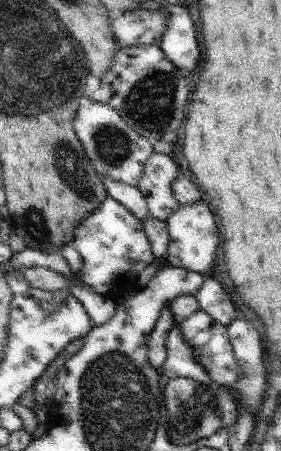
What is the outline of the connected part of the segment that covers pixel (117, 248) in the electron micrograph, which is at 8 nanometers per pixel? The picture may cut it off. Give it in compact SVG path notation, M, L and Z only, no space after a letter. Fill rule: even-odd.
M110 196L106 197L98 210L83 219L69 245L84 259L84 268L77 277L91 286L91 290L103 295L116 286L124 287L124 280L130 275L138 276L155 260L143 222Z

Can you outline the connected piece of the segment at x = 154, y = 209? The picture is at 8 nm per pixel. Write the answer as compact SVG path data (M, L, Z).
M152 153L145 162L138 188L146 199L149 213L156 219L166 221L180 204L176 200L173 182L182 174L176 162L160 153Z

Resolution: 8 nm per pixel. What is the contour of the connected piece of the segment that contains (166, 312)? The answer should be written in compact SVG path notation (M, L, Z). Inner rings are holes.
M171 304L161 310L158 322L147 338L146 344L149 348L149 363L155 369L160 370L167 359L166 341L170 330L175 325L170 310Z

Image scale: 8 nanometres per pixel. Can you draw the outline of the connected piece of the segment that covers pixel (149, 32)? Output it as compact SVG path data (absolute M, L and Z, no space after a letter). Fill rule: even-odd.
M158 10L129 11L112 21L114 39L122 46L138 46L138 44L156 44L160 47L162 34L166 32L166 22L170 16Z

